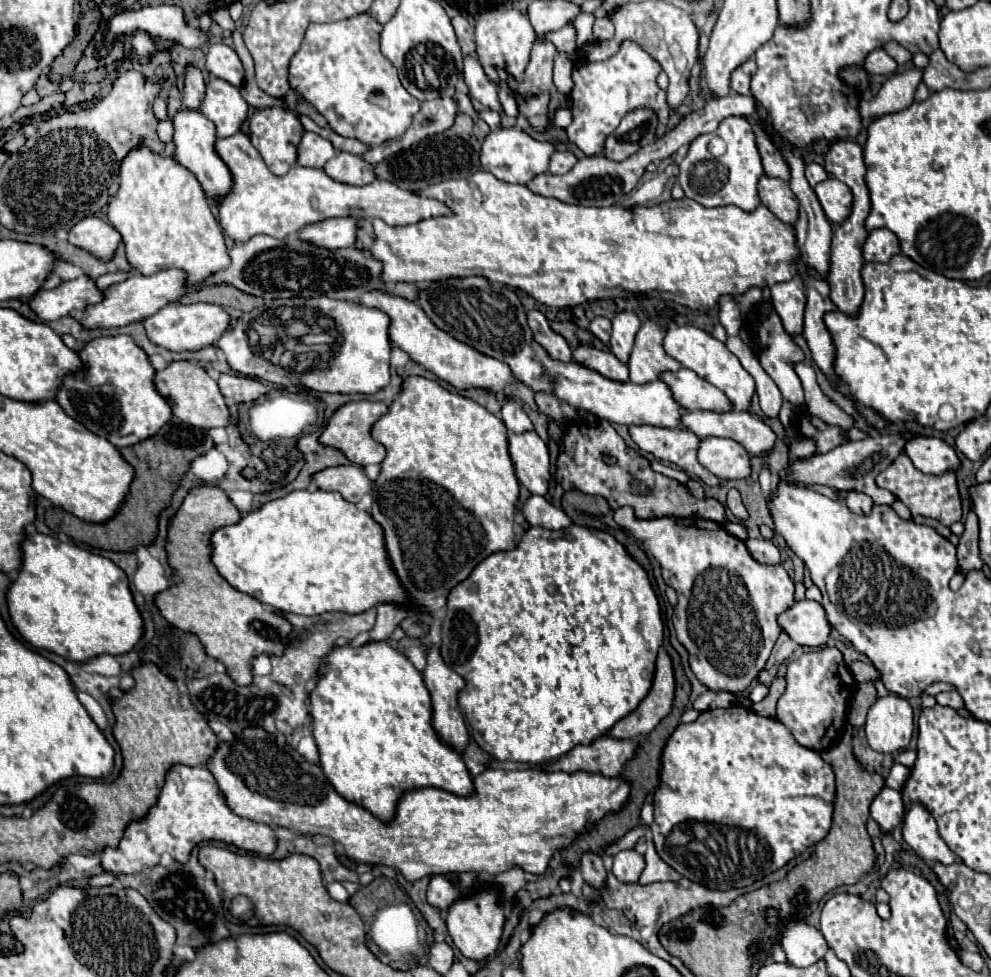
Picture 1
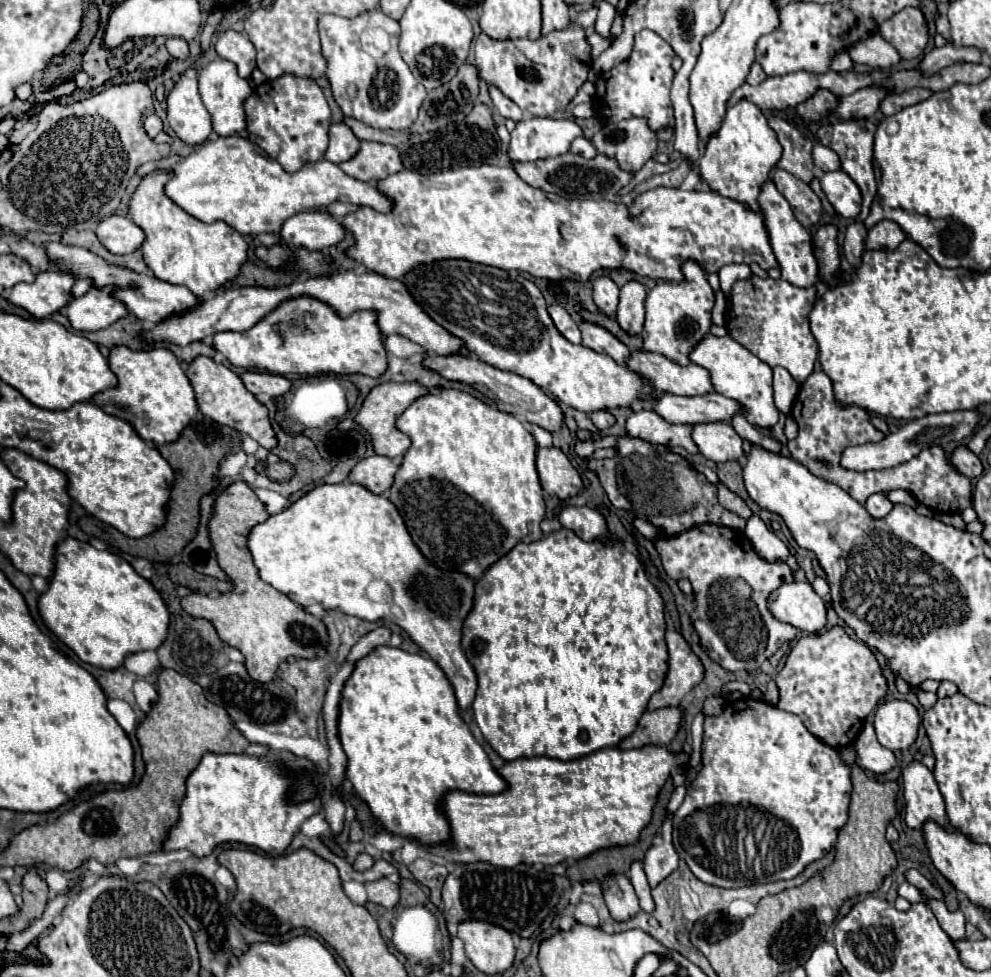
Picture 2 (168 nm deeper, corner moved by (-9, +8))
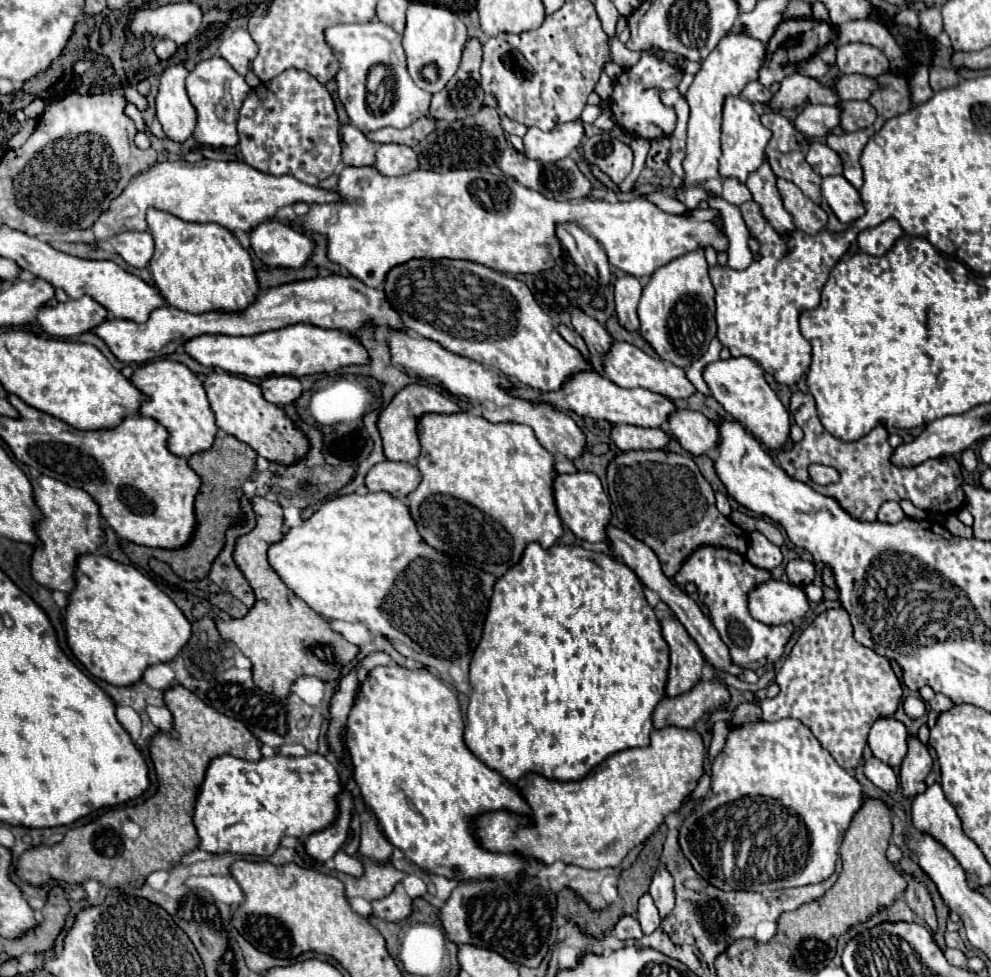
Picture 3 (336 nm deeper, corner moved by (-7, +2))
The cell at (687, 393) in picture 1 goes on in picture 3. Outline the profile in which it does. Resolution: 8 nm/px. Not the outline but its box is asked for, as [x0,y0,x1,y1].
[602,341,696,399]

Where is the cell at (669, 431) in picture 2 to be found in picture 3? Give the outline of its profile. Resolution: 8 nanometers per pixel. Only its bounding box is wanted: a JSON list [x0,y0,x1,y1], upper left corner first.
[610,425,670,451]

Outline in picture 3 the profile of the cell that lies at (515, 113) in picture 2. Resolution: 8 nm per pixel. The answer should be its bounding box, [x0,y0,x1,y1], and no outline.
[502,115,526,137]

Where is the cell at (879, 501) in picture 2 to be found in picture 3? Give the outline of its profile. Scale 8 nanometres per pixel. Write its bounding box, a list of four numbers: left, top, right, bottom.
[878,501,906,523]

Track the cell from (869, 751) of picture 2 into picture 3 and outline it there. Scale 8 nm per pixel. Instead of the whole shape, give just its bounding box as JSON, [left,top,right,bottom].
[864,757,898,793]

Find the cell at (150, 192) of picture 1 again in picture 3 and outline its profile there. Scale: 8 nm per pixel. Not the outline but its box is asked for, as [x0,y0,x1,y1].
[148,209,260,313]

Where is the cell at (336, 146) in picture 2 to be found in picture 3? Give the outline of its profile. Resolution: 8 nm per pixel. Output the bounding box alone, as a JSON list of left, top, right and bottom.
[342,125,376,165]

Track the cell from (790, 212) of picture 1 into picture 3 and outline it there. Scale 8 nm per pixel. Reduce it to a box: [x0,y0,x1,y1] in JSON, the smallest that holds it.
[778,179,828,235]

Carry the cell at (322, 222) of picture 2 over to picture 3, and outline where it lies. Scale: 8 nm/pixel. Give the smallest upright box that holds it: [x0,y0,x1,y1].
[250,221,314,267]

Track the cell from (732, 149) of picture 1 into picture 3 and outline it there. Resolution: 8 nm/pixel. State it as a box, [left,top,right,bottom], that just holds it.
[720,97,772,181]

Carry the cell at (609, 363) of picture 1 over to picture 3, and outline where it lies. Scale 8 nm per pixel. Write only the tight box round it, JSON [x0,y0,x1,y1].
[570,309,612,359]

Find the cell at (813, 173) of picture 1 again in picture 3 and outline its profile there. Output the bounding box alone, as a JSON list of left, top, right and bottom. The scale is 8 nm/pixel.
[806,141,842,177]

